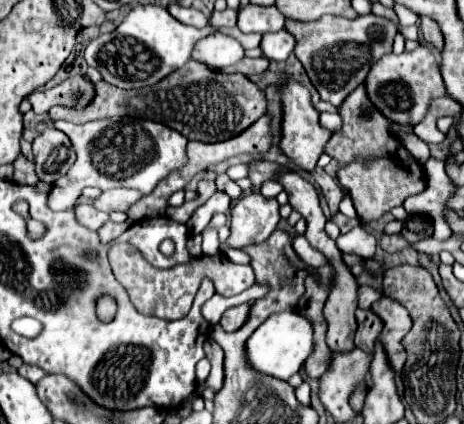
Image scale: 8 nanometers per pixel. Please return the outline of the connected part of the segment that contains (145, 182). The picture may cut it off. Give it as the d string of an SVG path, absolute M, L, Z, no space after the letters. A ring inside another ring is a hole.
M98 119L84 125L56 121L56 129L68 135L76 151L76 161L70 171L52 185L48 193L48 207L52 211L72 209L84 187L98 187L102 191L124 187L148 195L168 173L182 167L186 161L188 139L176 129L148 119Z

